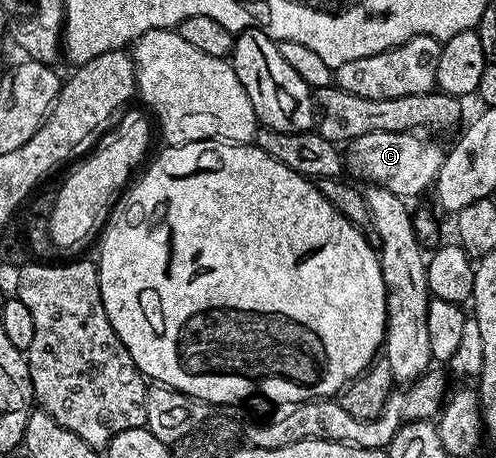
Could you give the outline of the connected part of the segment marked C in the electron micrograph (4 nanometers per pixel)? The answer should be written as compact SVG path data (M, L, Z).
M407 131L373 132L357 137L345 148L346 171L352 172L356 176L354 177L356 181L368 180L366 182L368 185L393 190L393 194L398 196L404 198L419 196L426 188L428 191L434 185L445 155L444 145L439 145L437 141L430 140L427 136L431 137L418 131Z

